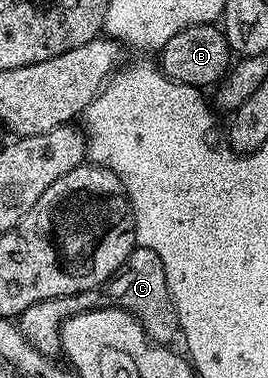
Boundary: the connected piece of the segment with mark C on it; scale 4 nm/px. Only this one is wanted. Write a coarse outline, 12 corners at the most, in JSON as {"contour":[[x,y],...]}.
{"contour":[[136,247],[104,289],[33,303],[17,324],[60,352],[59,329],[84,309],[132,313],[156,345],[180,336],[157,251]]}

